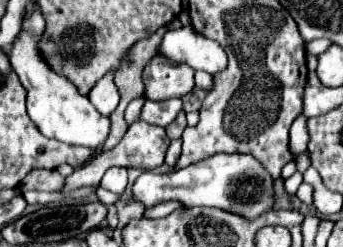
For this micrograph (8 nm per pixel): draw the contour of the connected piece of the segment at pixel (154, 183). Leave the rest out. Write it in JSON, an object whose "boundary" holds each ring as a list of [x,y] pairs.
{"boundary":[[[223,152],[169,174],[143,172],[133,186],[133,196],[141,200],[143,206],[175,200],[185,208],[193,206],[221,208],[247,220],[255,220],[267,214],[269,210],[273,210],[275,204],[273,178],[259,160],[253,158],[251,154],[223,154]]]}

